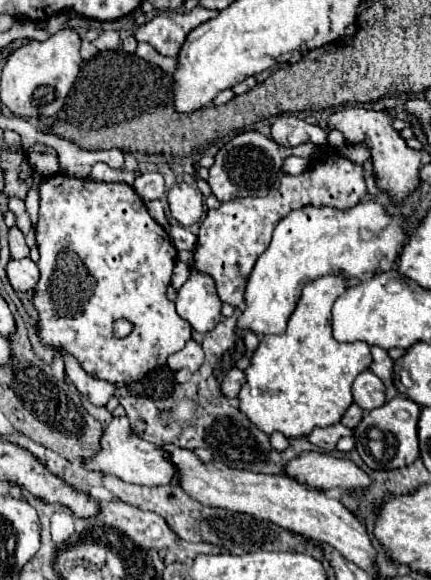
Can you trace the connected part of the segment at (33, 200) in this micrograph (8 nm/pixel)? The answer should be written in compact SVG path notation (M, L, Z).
M37 186L27 194L27 200L25 200L25 204L27 204L27 212L29 212L29 216L31 216L31 222L33 222L33 226L35 226L35 222L37 222L37 200L39 200L39 196L37 196Z

